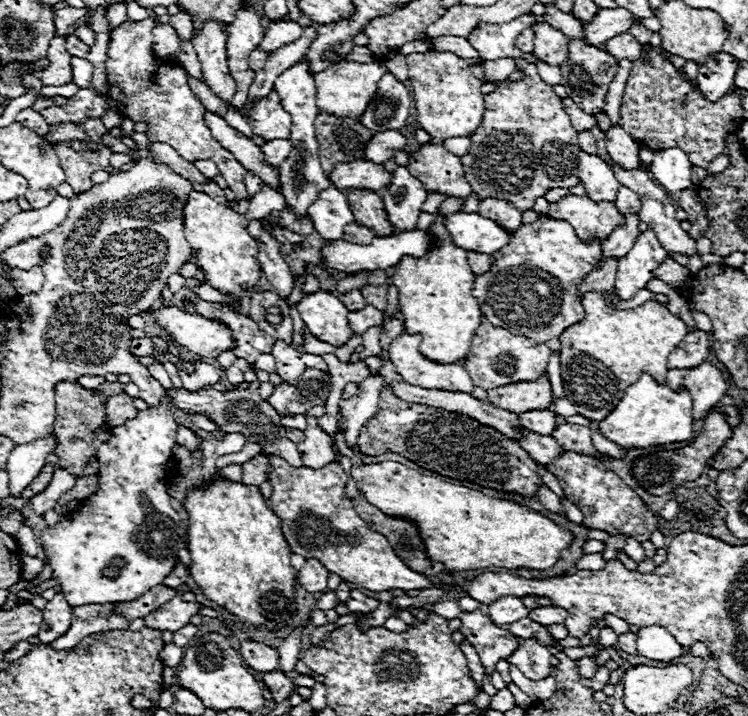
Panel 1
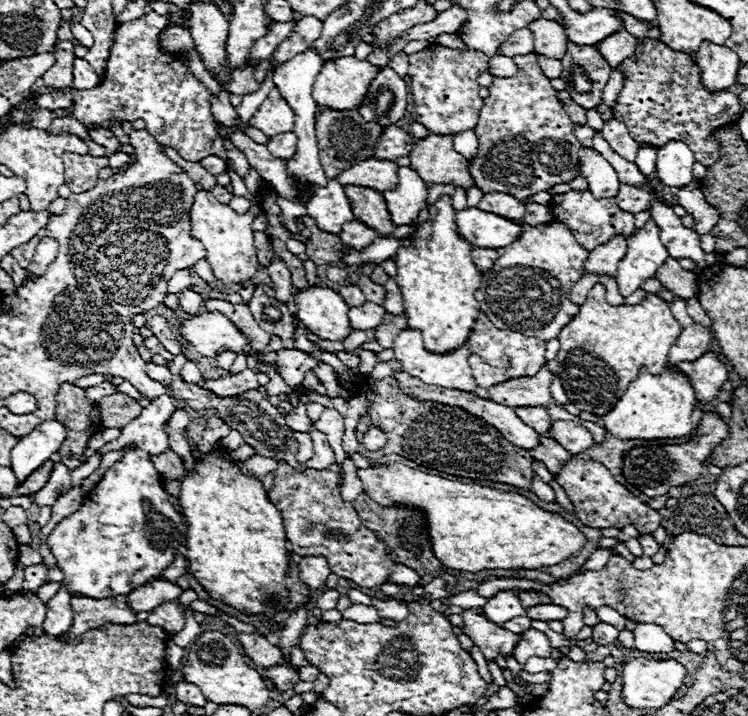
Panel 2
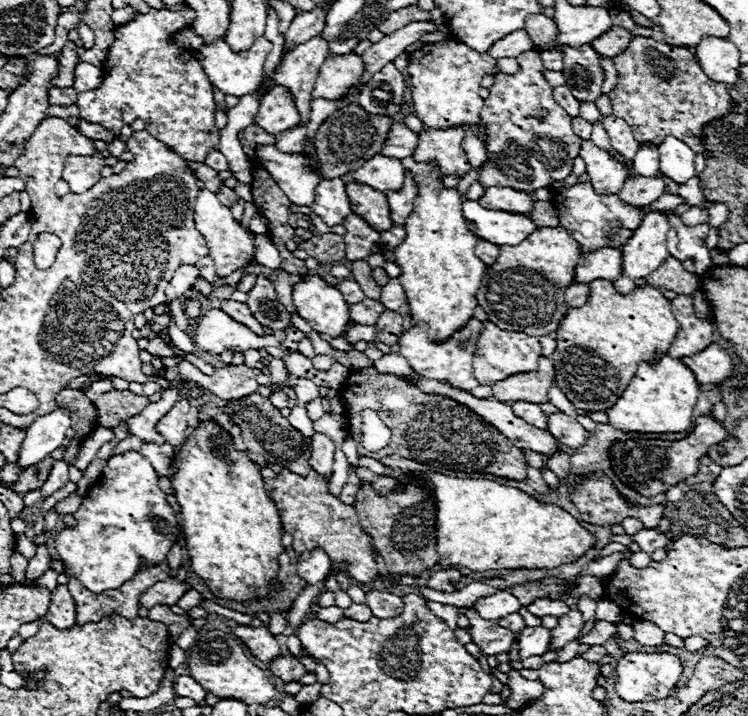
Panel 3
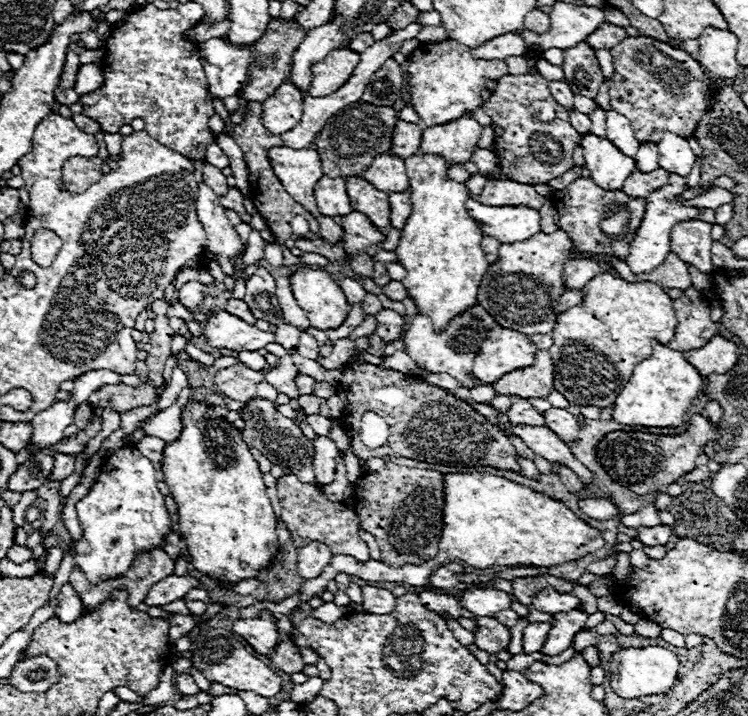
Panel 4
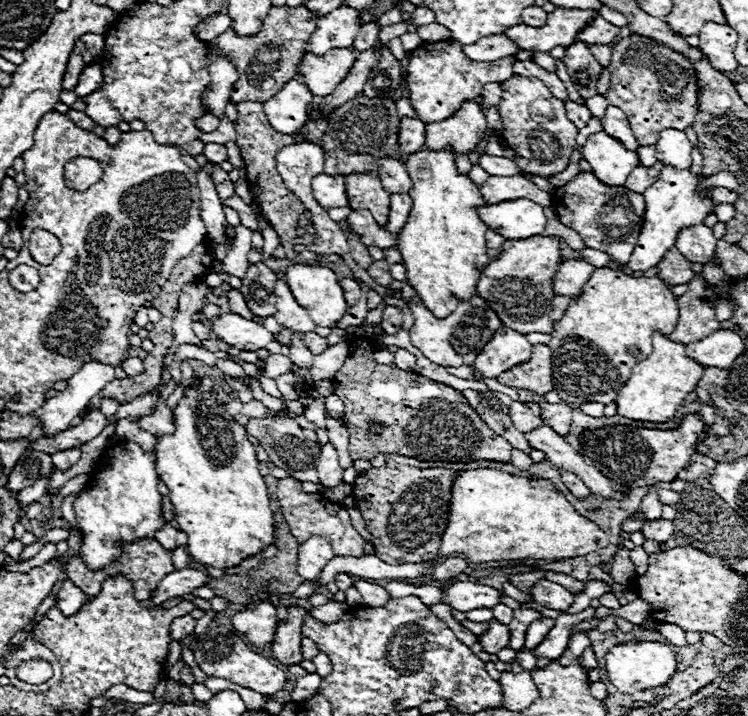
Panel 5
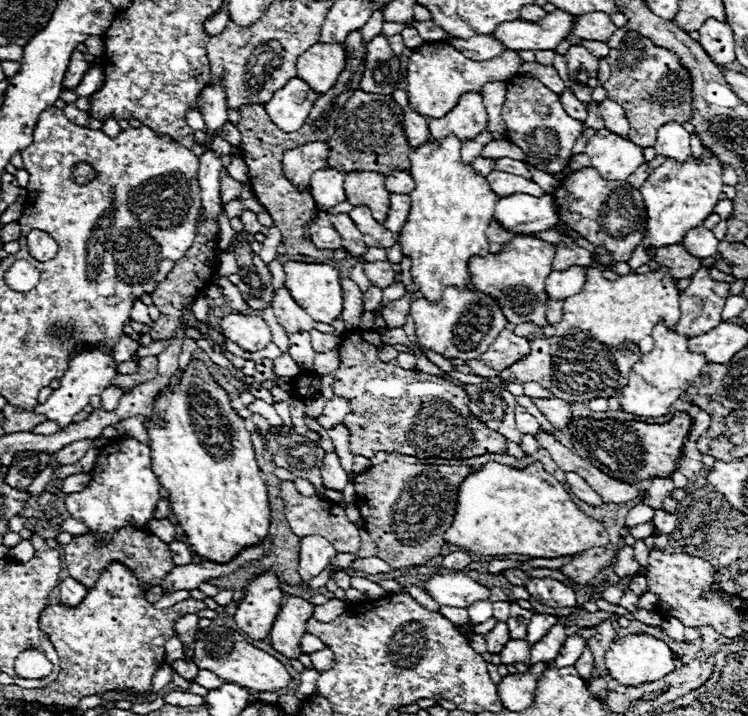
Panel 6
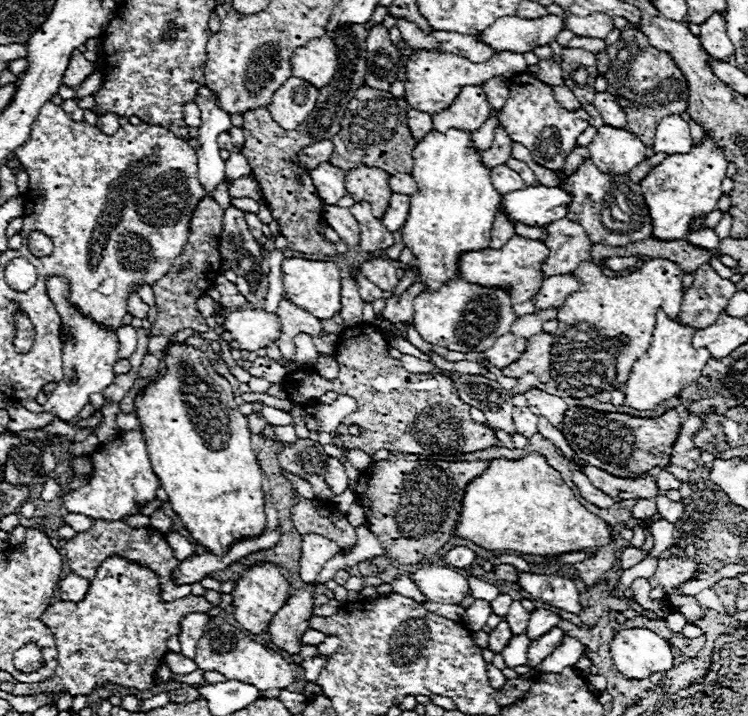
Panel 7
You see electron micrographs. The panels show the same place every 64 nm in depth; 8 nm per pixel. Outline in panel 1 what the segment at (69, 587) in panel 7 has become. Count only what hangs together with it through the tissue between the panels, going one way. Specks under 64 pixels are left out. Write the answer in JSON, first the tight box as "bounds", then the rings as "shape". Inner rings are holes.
{"bounds":[38,594,72,644],"shape":[[[56,594],[52,600],[46,602],[44,608],[44,622],[38,632],[40,644],[50,644],[70,628],[72,620],[72,608],[66,604],[66,598],[62,594]]]}

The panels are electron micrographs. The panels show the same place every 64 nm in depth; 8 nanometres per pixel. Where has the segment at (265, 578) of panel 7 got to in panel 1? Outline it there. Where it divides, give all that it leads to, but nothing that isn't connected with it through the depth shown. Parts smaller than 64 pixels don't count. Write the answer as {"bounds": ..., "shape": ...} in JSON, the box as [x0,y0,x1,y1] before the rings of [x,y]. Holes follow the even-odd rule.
{"bounds":[240,640,280,672],"shape":[[[242,640],[240,654],[242,654],[244,664],[256,672],[276,672],[278,670],[280,656],[274,648],[268,648],[268,646],[258,644],[258,642]]]}

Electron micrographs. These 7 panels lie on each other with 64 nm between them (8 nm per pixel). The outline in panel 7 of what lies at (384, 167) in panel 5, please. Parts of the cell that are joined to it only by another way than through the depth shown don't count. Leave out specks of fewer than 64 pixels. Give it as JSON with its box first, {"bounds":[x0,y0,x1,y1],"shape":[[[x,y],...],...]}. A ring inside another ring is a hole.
{"bounds":[388,172,418,194],"shape":[[[398,172],[398,174],[394,174],[394,176],[390,176],[390,180],[388,180],[388,186],[390,186],[390,190],[392,192],[402,192],[402,194],[414,194],[418,188],[416,188],[416,182],[414,182],[414,178],[410,176],[410,174],[402,174],[402,172]]]}

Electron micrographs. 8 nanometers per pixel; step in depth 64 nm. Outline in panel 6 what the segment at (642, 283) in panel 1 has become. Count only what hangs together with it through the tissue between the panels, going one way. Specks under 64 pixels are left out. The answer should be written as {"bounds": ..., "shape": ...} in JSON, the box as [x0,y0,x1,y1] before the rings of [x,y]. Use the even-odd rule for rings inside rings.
{"bounds":[628,156,724,270],"shape":[[[704,156],[702,160],[690,158],[686,160],[686,164],[664,160],[662,168],[650,174],[650,180],[646,180],[646,184],[640,188],[648,218],[646,218],[644,240],[634,248],[628,260],[628,266],[632,270],[650,264],[650,260],[654,260],[650,248],[658,250],[670,244],[678,244],[690,228],[696,228],[714,212],[714,206],[720,200],[720,190],[722,190],[722,170],[724,168],[716,158]]]}

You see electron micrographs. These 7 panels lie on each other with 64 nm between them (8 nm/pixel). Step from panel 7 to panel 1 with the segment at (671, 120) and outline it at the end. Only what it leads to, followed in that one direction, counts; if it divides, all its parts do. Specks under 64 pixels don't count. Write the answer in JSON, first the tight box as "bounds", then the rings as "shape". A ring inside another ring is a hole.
{"bounds":[650,148,692,192],"shape":[[[668,148],[668,150],[654,152],[652,164],[650,164],[650,174],[668,192],[690,188],[692,186],[690,172],[692,172],[692,164],[680,148]]]}

